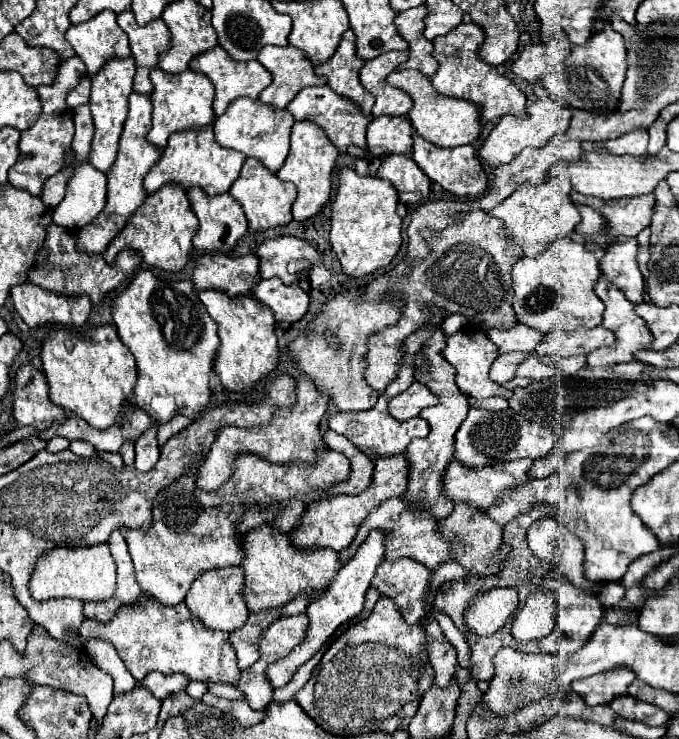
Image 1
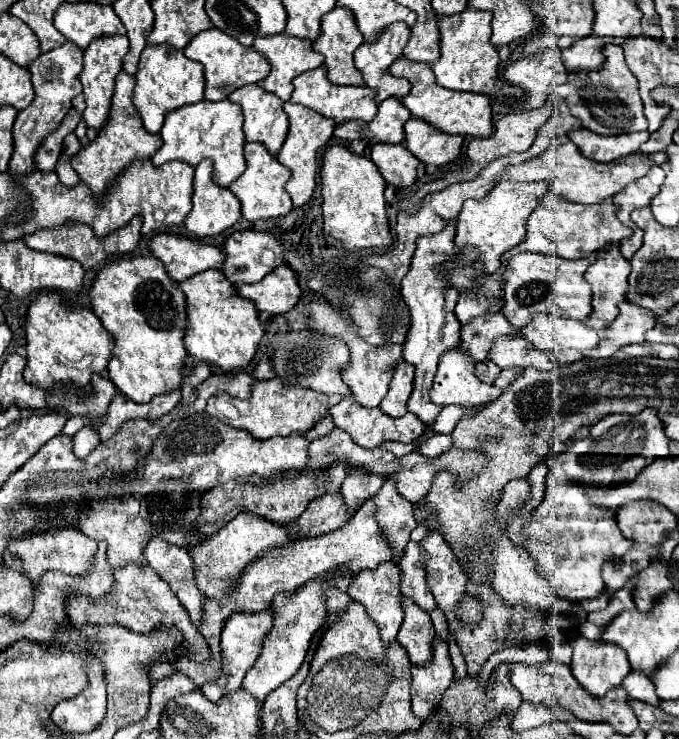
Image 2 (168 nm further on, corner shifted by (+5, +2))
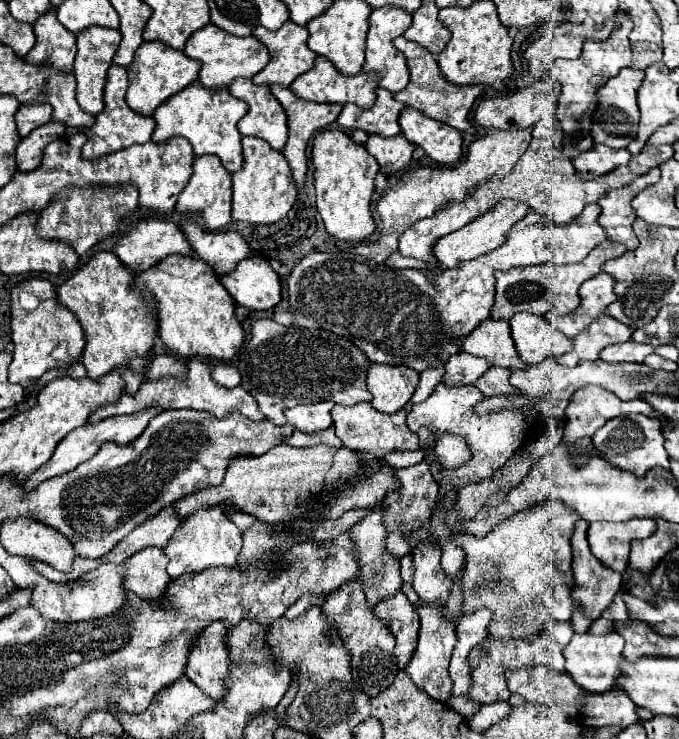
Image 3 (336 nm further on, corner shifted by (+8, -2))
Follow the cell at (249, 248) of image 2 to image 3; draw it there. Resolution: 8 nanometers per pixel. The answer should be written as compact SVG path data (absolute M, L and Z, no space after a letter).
M196 222L180 226L188 244L200 260L210 264L218 276L236 268L236 262L250 256L250 246L238 232L208 232Z

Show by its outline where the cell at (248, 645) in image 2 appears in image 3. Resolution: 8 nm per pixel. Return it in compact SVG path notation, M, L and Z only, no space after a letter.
M224 622L208 624L192 644L192 654L188 654L186 676L214 702L224 696L224 682L230 674L230 654L224 644L226 638Z

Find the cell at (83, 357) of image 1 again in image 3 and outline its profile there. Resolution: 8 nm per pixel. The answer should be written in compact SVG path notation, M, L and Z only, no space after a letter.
M28 278L10 292L10 330L14 342L14 360L10 364L10 382L28 386L52 368L64 368L80 360L84 332L72 312L56 300L56 290L46 278Z

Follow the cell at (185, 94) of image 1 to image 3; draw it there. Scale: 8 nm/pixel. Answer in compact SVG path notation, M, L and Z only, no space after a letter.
M142 42L142 46L136 50L136 58L132 60L132 66L128 66L128 94L126 102L128 106L144 116L152 116L154 110L168 100L172 94L182 90L184 86L192 84L198 78L200 62L188 58L182 50L172 50L170 46L164 46L164 42Z

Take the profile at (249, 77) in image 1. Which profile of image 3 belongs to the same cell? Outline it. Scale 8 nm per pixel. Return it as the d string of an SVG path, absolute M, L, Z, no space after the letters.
M208 24L208 26L196 30L196 34L192 34L192 38L188 38L184 54L202 62L200 82L208 88L228 88L228 84L236 78L252 78L270 60L266 46L262 42L258 42L252 34L250 34L250 38L240 38L240 36L228 34L226 30L220 30L214 24Z

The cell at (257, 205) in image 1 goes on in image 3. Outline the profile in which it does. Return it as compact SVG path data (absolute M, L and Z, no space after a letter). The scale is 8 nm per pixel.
M244 136L242 150L244 150L242 170L238 170L232 176L234 182L232 218L250 224L272 224L286 218L292 204L296 202L296 182L292 178L284 154L274 150L266 140L256 136Z

